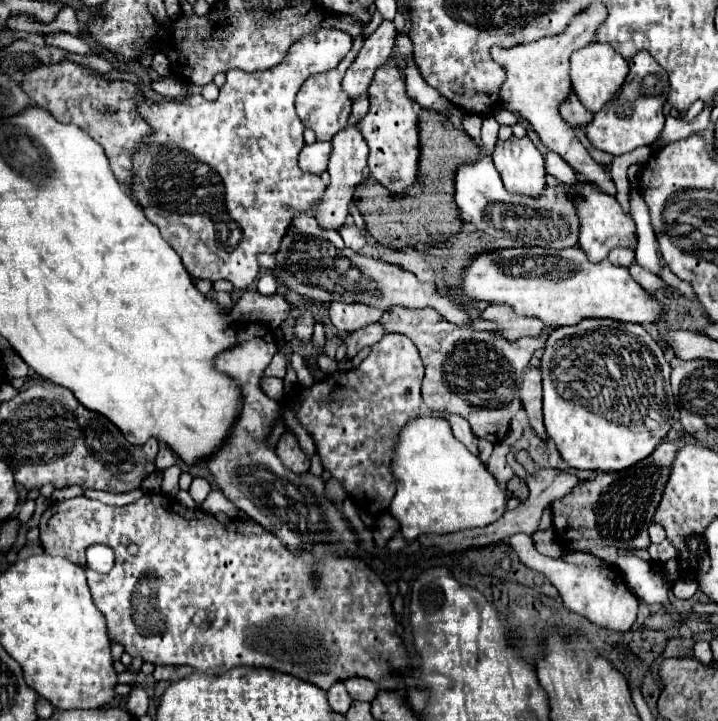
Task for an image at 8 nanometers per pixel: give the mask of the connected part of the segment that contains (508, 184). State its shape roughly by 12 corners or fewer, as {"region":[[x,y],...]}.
{"region":[[527,136],[499,140],[493,162],[507,192],[543,192],[543,156]]}

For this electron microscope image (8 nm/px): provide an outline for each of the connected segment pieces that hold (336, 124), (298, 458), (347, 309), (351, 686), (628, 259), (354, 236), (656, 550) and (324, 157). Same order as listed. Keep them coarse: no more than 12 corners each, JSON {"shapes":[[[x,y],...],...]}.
{"shapes":[[[335,16],[353,38],[337,68],[309,76],[299,88],[297,114],[317,140],[347,124],[351,102],[341,80],[363,46],[361,26]],[[285,432],[275,448],[283,466],[307,474],[309,458],[295,436]],[[331,302],[333,326],[355,332],[379,322],[381,308],[353,302]],[[353,676],[343,680],[353,700],[371,702],[377,684]],[[615,248],[609,260],[617,266],[629,268],[633,252],[629,248]],[[343,226],[339,234],[347,248],[359,252],[365,236],[357,226]],[[669,540],[651,544],[651,560],[665,562],[677,558],[677,552]],[[315,142],[299,154],[303,172],[327,170],[331,142]]]}

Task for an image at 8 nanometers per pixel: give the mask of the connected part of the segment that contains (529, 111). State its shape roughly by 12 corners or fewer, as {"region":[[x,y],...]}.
{"region":[[591,4],[555,38],[491,48],[505,70],[501,108],[515,110],[577,174],[617,188],[563,120],[569,54],[605,20]]}

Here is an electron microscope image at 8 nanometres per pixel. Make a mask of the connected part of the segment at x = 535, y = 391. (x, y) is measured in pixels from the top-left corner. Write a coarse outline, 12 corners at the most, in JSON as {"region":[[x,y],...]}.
{"region":[[529,368],[519,390],[529,424],[547,440],[541,416],[541,372]]}

